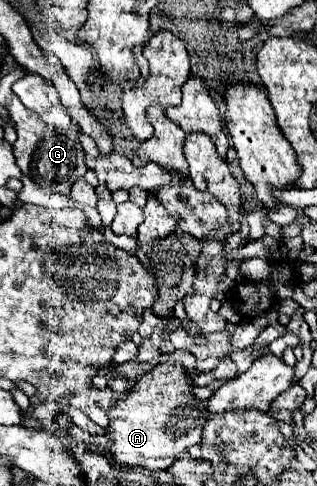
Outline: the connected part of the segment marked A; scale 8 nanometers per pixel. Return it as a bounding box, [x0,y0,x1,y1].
[109,362,201,470]

